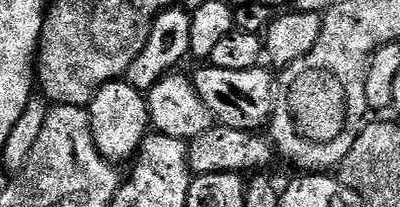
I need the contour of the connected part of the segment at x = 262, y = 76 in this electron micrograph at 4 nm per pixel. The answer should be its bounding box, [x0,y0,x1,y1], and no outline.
[193,64,277,131]

